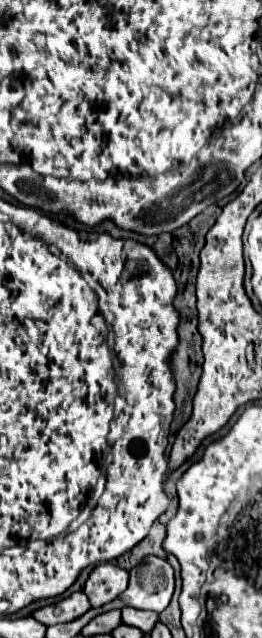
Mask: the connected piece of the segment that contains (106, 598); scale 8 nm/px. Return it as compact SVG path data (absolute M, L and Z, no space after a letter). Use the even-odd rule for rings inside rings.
M102 563L94 567L84 587L84 593L88 595L92 607L102 607L104 603L114 601L128 587L128 577L128 571L112 563Z

